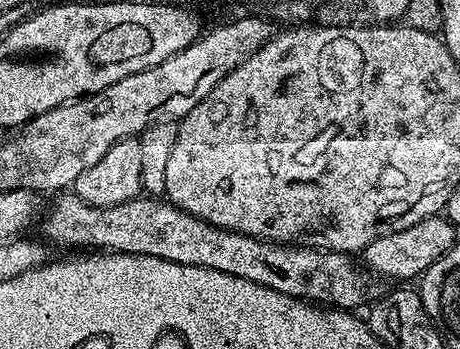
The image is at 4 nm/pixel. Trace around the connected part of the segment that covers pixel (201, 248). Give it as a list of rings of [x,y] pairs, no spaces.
[[[65,194],[57,197],[62,199],[55,200],[53,208],[46,213],[45,220],[44,215],[40,220],[40,238],[50,244],[104,249],[106,252],[122,255],[150,255],[175,261],[179,265],[215,269],[231,277],[255,281],[255,285],[275,289],[292,299],[308,301],[314,305],[328,305],[338,311],[350,313],[356,312],[356,307],[361,307],[364,303],[372,304],[379,295],[373,288],[374,276],[366,273],[360,266],[357,268],[348,254],[286,246],[284,243],[257,239],[238,231],[228,231],[155,197],[138,197],[123,205],[96,207],[87,205],[87,201],[83,201],[78,195]]]

